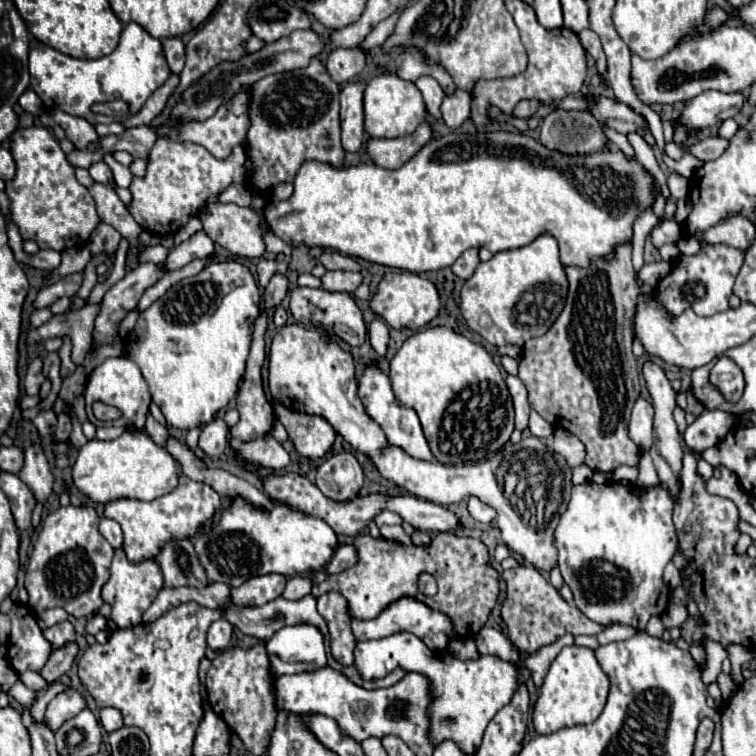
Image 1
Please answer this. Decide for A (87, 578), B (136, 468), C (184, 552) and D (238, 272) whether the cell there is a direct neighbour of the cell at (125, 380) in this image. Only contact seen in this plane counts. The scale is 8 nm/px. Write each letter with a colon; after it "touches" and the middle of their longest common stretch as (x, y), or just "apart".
A: apart
B: touches (134, 429)
C: apart
D: touches (142, 375)

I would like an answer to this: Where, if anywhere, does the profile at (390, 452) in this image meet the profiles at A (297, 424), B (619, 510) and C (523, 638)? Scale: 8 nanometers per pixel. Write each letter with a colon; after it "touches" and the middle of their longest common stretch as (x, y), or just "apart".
A: touches (307, 414)
B: touches (556, 529)
C: touches (535, 567)

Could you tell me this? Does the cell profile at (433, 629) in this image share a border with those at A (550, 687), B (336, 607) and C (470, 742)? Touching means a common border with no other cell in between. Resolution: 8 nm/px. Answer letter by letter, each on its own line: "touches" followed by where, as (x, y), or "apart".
A: apart
B: touches (352, 630)
C: touches (408, 632)

